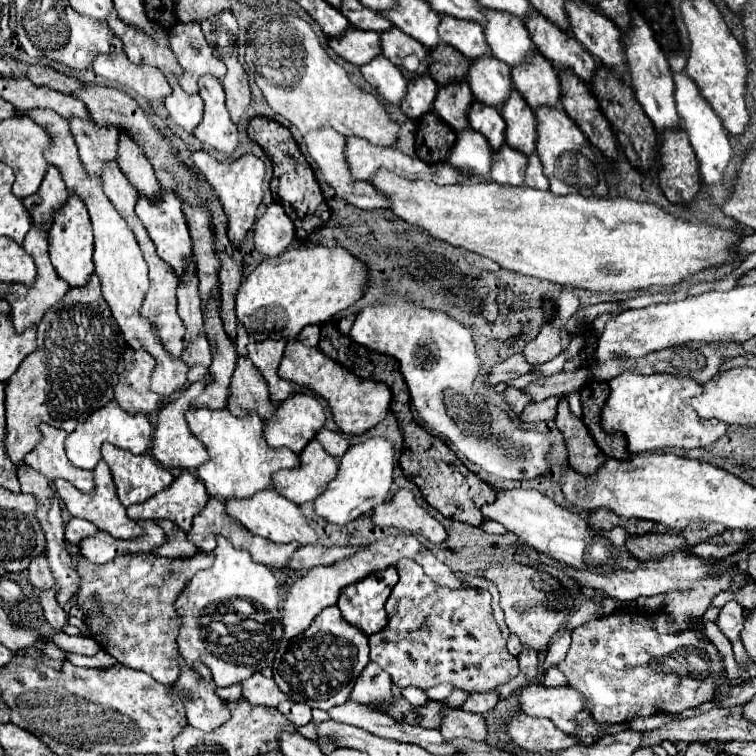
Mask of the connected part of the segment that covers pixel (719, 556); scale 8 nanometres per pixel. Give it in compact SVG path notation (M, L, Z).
M727 530L719 536L713 536L709 538L707 542L701 542L701 544L695 544L693 548L689 548L693 554L705 558L705 560L723 560L727 558L729 554L737 552L743 542L747 542L749 536L741 530Z

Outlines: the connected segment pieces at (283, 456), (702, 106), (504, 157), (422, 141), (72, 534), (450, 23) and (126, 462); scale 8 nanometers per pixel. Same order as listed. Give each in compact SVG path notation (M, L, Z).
M189 410L187 422L191 432L205 444L209 462L197 468L207 494L219 500L249 498L265 488L273 490L273 474L279 470L299 468L299 456L287 448L269 448L263 438L263 420L259 416L235 418L229 410Z
M677 72L673 74L675 80L675 102L677 102L677 112L683 118L685 130L689 134L689 142L695 150L697 162L699 162L699 172L701 172L701 180L705 186L715 186L723 182L723 174L725 168L729 166L731 160L731 144L729 144L729 136L727 130L723 128L723 122L719 120L719 116L713 112L713 108L709 106L709 102L701 96L697 84L685 74L685 72Z
M505 144L493 156L491 180L503 186L525 186L525 170L527 170L527 156Z
M433 112L425 114L417 122L417 156L427 164L439 164L447 160L449 150L455 144L455 132Z
M69 518L69 522L67 522L67 526L65 526L65 538L67 538L67 542L71 542L71 544L79 544L85 536L95 536L99 530L91 524L91 522L87 522L87 520L81 520L81 518Z
M441 16L439 36L445 44L453 46L469 60L489 56L489 44L485 44L483 28L477 22L453 20L451 16Z
M103 444L101 456L109 464L117 496L125 508L151 498L173 482L171 472L155 462L149 454L135 456L129 450Z

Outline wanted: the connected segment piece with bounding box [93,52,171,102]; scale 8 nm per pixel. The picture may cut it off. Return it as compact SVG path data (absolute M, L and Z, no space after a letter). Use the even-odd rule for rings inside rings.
M125 52L111 54L111 56L99 54L99 56L95 58L95 62L93 62L93 72L95 72L95 76L103 76L103 78L107 78L107 80L111 80L111 82L119 82L121 86L125 86L127 90L143 96L143 98L149 100L149 102L151 102L151 100L163 100L163 98L167 98L169 92L171 92L171 86L169 86L167 78L163 76L161 70L151 68L151 66L135 66L133 62L129 62L129 58L125 56Z

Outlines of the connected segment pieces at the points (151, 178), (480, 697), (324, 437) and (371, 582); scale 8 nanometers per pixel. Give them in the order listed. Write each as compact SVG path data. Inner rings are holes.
M121 134L121 138L119 138L117 164L119 164L121 172L127 176L127 180L131 182L131 186L141 196L145 196L149 200L157 200L157 196L161 194L161 186L155 178L153 166L149 164L149 160L145 160L145 154L141 152L141 148L137 144L133 144L133 140L129 140L129 136L125 136L125 134Z
M489 690L483 694L471 694L471 698L461 706L461 710L473 712L473 714L483 714L483 712L491 710L495 704L497 704L497 694L493 690Z
M323 428L315 438L317 438L317 440L323 444L323 448L325 448L329 454L333 454L333 456L343 456L345 450L349 448L349 440L347 440L341 432L333 432L333 430Z
M389 566L361 580L359 584L347 586L339 596L339 610L343 618L359 628L365 636L377 634L387 624L385 600L389 598L393 586L397 584L397 570Z

